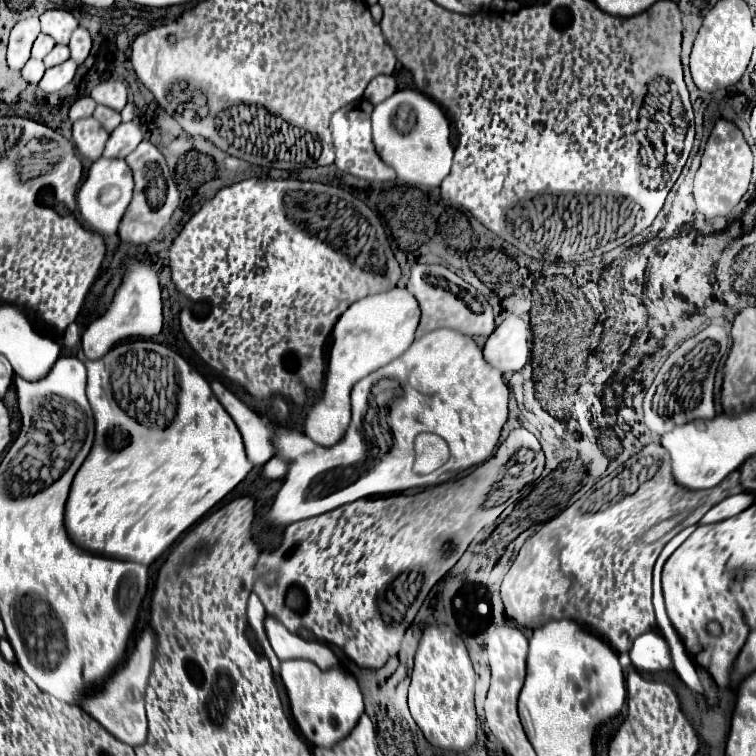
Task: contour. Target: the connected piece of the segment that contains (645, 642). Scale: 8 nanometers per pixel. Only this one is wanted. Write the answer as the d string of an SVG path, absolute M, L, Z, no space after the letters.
M645 632L641 634L631 650L629 650L631 662L637 670L645 672L659 672L659 670L671 670L671 656L669 646L665 638L657 632Z

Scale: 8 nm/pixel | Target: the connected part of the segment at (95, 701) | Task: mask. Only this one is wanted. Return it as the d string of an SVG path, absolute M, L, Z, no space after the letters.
M147 628L141 634L133 654L127 660L127 664L121 670L117 670L105 682L105 686L101 690L97 690L97 694L89 694L79 702L81 710L85 710L109 734L113 734L117 740L121 740L129 746L139 746L147 740L147 718L145 718L143 696L145 696L145 688L147 688L147 678L151 674L153 658L155 658L155 634Z

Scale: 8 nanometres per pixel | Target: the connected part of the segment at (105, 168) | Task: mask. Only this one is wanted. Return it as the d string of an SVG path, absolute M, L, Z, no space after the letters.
M99 158L87 174L87 182L83 182L79 194L77 194L77 206L81 212L81 218L89 224L89 228L101 236L113 236L117 232L117 226L125 214L125 208L131 202L133 194L133 176L125 160L109 160Z

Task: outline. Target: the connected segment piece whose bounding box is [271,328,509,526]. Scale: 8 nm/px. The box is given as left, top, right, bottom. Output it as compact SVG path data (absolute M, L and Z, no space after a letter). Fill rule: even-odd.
M441 328L415 340L405 354L359 380L353 386L351 404L353 418L347 428L347 434L339 444L331 448L317 446L297 430L287 428L277 430L275 438L277 456L289 464L289 472L271 506L271 522L275 526L289 526L293 522L319 516L325 514L327 510L339 508L359 498L397 494L409 488L437 486L451 480L453 474L457 472L483 464L497 446L501 428L507 422L509 386L503 380L503 372L485 362L481 348L475 344L471 336L465 336L457 330ZM421 432L439 434L451 448L451 458L441 468L437 468L427 476L419 476L411 470L415 460L413 440Z

